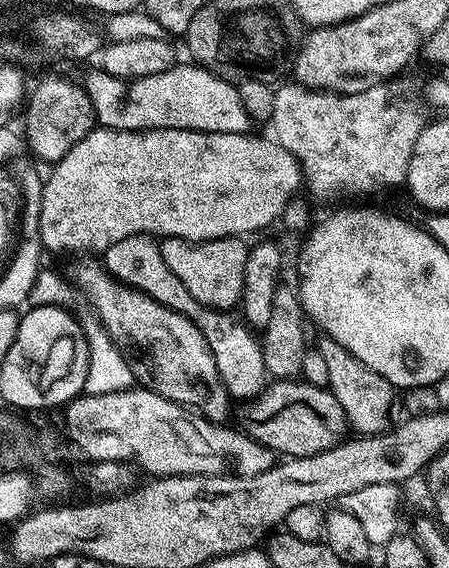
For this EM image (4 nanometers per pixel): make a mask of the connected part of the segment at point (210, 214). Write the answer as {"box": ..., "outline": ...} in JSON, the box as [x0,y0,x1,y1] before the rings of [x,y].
{"box":[38,126,303,253],"outline":[[[99,126],[89,131],[86,136],[63,159],[53,164],[51,173],[42,183],[42,204],[38,218],[38,237],[43,248],[50,251],[98,251],[104,253],[116,241],[124,241],[124,237],[133,235],[149,235],[151,237],[173,237],[186,239],[189,243],[206,243],[209,239],[228,239],[246,237],[249,231],[266,227],[274,218],[285,212],[287,203],[291,202],[298,183],[303,182],[302,171],[298,162],[273,138],[261,139],[255,133],[204,133],[203,131],[185,131],[184,129],[152,129],[151,131],[112,131],[109,127]]]}

